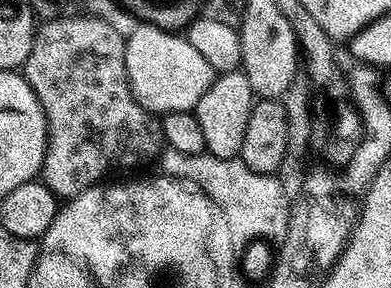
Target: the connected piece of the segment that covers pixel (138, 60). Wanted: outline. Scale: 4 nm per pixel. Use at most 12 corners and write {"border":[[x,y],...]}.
{"border":[[137,23],[124,41],[134,98],[193,111],[210,62],[183,35]]}

